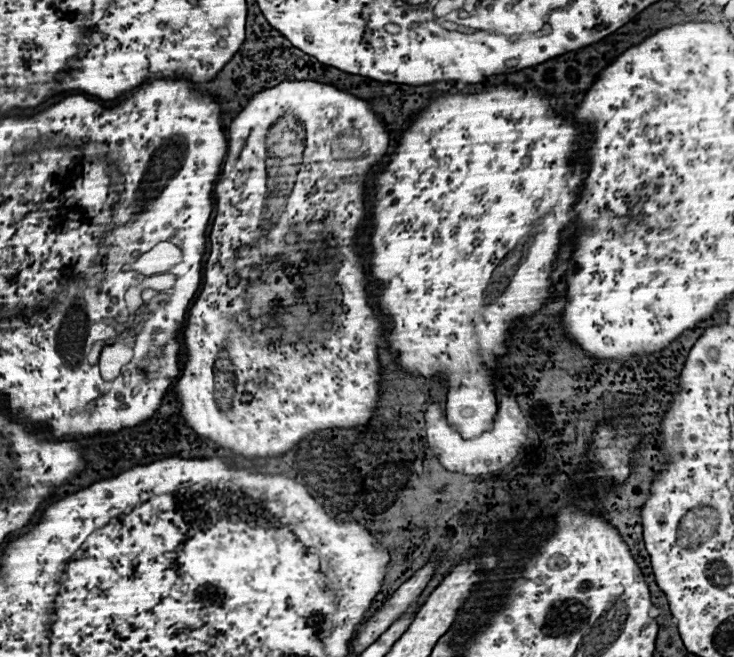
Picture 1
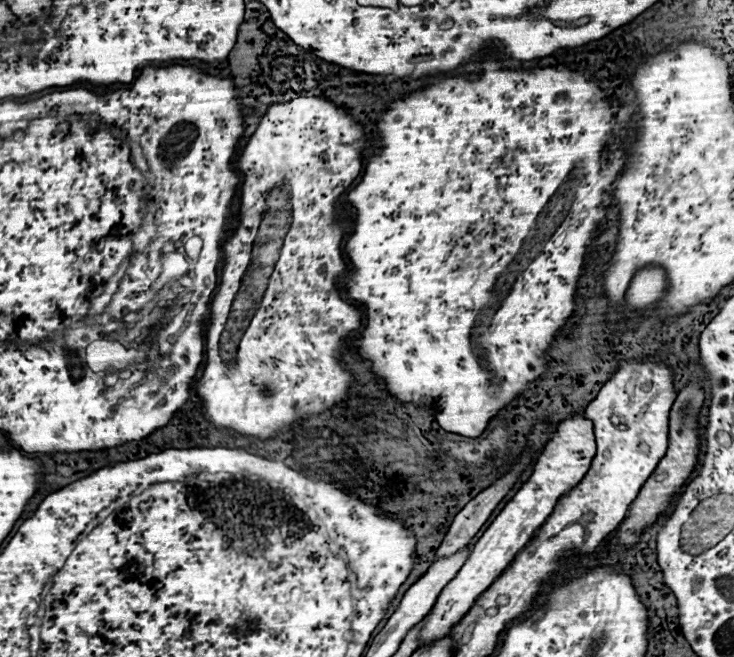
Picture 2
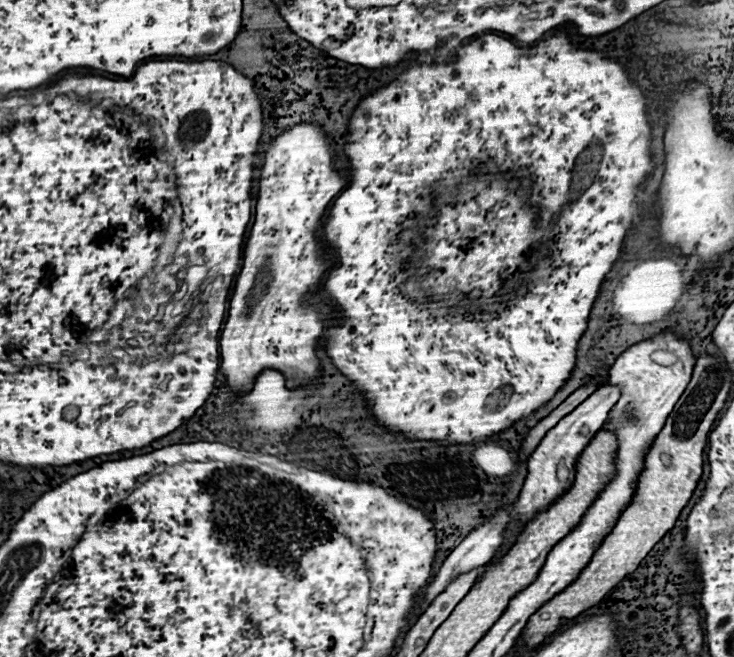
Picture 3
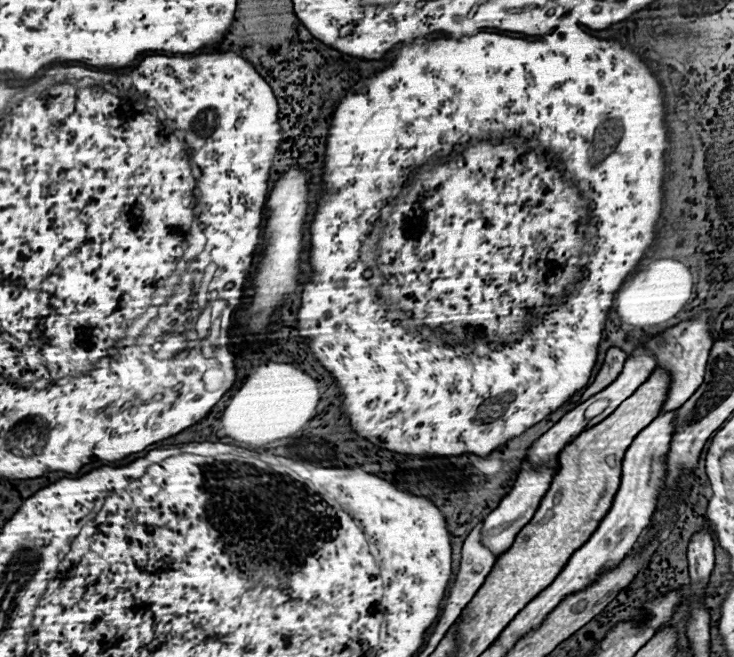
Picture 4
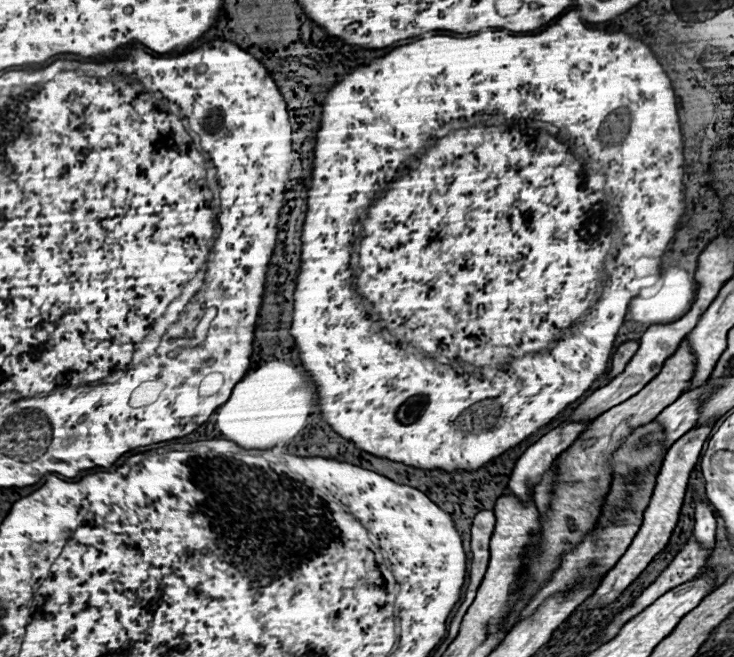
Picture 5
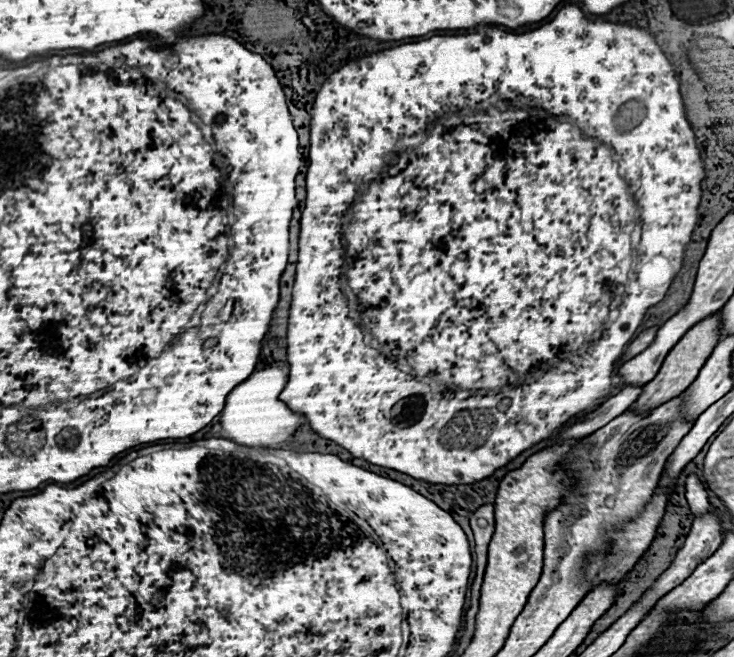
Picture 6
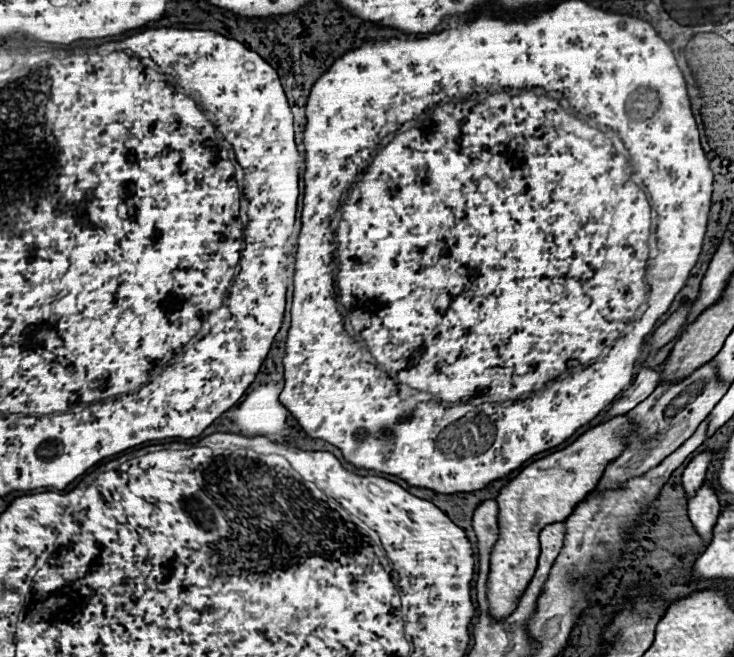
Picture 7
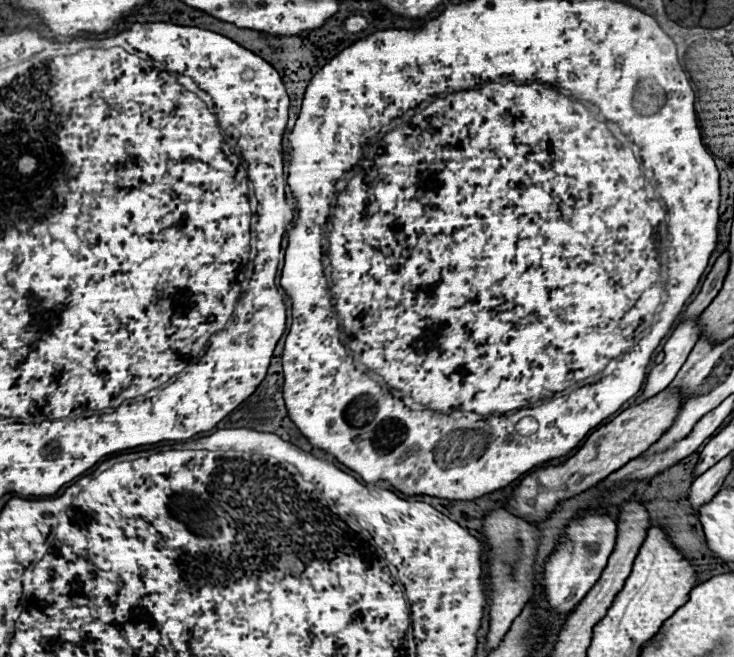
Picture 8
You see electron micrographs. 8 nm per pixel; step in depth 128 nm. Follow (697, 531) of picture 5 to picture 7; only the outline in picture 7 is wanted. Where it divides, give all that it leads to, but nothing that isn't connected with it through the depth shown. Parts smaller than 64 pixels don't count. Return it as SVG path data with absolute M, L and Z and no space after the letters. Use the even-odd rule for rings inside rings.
M702 452L686 466L686 470L682 474L682 486L684 486L688 498L692 498L696 494L696 490L704 484L704 474L710 464L710 456L712 456L710 452Z

